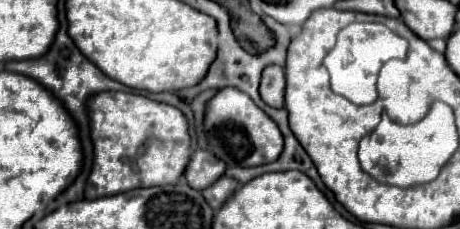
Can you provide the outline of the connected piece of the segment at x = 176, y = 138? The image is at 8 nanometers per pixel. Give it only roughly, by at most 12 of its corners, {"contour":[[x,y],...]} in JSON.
{"contour":[[138,93],[88,99],[86,199],[170,185],[186,117]]}

